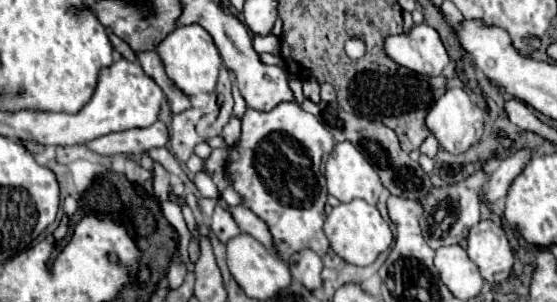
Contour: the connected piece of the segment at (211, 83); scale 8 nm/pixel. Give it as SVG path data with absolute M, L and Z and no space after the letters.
M197 23L193 25L181 25L175 27L159 45L157 53L165 65L165 71L169 79L175 81L175 85L187 93L187 95L197 95L197 93L211 93L217 85L219 69L221 69L221 55L211 39L211 35Z

